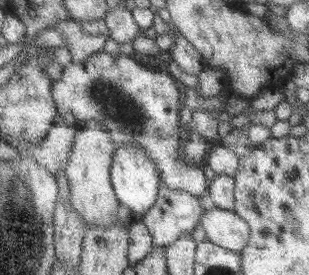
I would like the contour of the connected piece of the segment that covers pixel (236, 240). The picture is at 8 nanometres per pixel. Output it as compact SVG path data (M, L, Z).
M218 207L206 209L201 216L206 240L239 253L249 242L250 226L240 215Z

